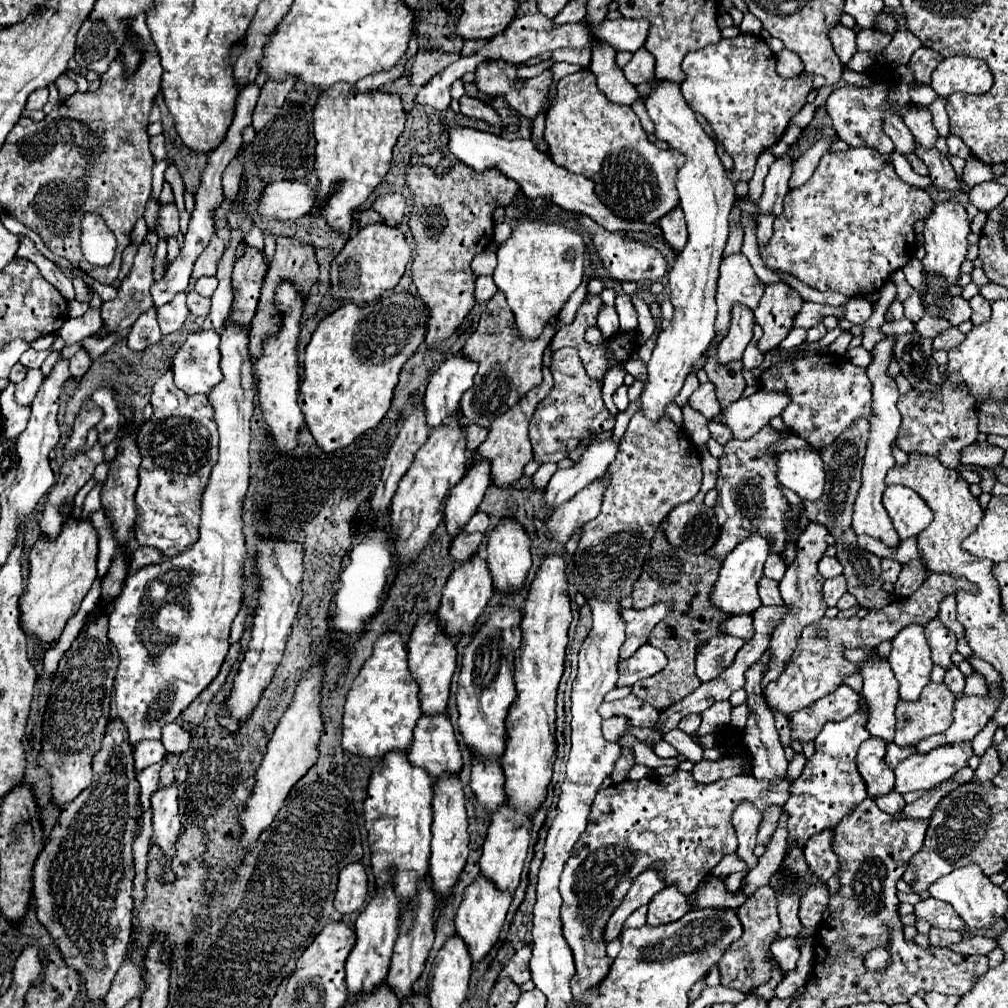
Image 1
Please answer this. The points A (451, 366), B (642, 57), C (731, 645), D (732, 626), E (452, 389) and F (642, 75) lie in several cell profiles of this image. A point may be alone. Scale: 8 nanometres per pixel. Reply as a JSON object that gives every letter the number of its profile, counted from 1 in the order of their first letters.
{"A":1,"B":2,"C":3,"D":4,"E":1,"F":2}

